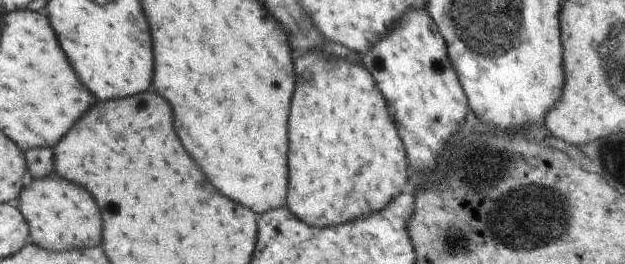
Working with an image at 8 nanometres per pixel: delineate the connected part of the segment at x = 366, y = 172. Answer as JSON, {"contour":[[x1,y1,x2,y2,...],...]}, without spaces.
{"contour":[[313,50,306,55,294,60,294,69,296,69,296,89,294,89,294,97,292,97,292,109,290,109,290,123,288,123,288,135,290,135,290,151,288,151,288,171,289,184,287,193,287,208,300,221,307,223,309,226,317,228,325,228,328,226,337,226,347,224,362,218,371,216,374,212,379,212,387,207,395,197,402,194,402,186,408,181,411,175,409,161,403,141,400,139,396,126,388,113,385,97,382,92,376,87,376,82,372,74,363,66,352,64,346,59,326,58,323,55,323,50]]}

